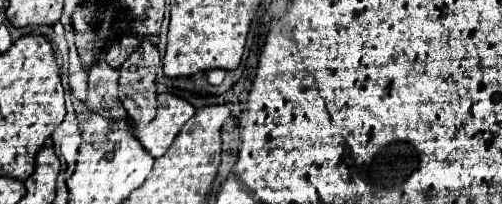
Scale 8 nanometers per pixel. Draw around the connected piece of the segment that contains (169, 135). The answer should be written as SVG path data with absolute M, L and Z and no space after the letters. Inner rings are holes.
M165 93L157 97L157 115L153 121L145 125L133 125L133 121L129 121L127 117L121 121L125 121L131 127L133 135L153 157L161 157L167 153L175 135L181 131L181 127L189 121L193 113L195 107L191 103L171 93Z

